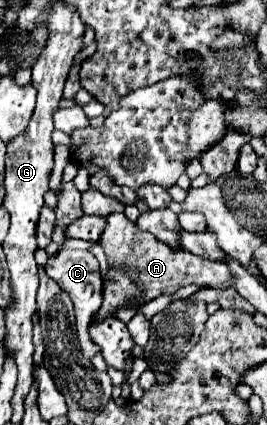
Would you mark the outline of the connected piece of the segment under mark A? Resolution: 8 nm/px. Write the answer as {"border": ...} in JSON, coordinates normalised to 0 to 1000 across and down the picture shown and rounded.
{"border":[[[472,504],[397,508],[397,536],[375,569],[397,588],[404,616],[427,631],[464,631],[502,645],[502,664],[517,664],[547,711],[599,692],[652,692],[667,678],[704,668],[764,678],[861,678],[876,668],[876,649],[839,616],[772,616],[764,607],[742,607],[697,588],[637,588],[637,579],[592,569],[569,551],[532,546],[494,518],[472,513]]]}

